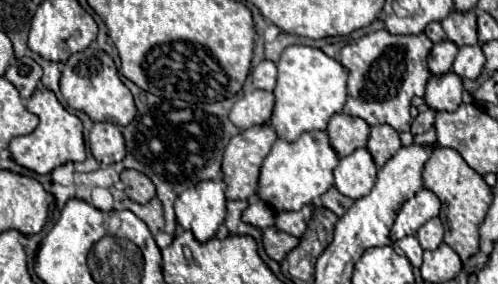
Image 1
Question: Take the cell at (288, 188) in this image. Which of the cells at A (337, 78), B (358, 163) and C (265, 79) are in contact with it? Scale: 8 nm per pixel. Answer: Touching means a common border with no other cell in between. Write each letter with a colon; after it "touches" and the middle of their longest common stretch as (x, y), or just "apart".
A: touches (300, 134)
B: touches (333, 171)
C: apart

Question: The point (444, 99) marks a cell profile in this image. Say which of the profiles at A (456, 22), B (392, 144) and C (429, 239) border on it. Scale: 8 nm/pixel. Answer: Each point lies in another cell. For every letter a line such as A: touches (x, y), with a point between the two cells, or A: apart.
A: apart
B: apart
C: apart

